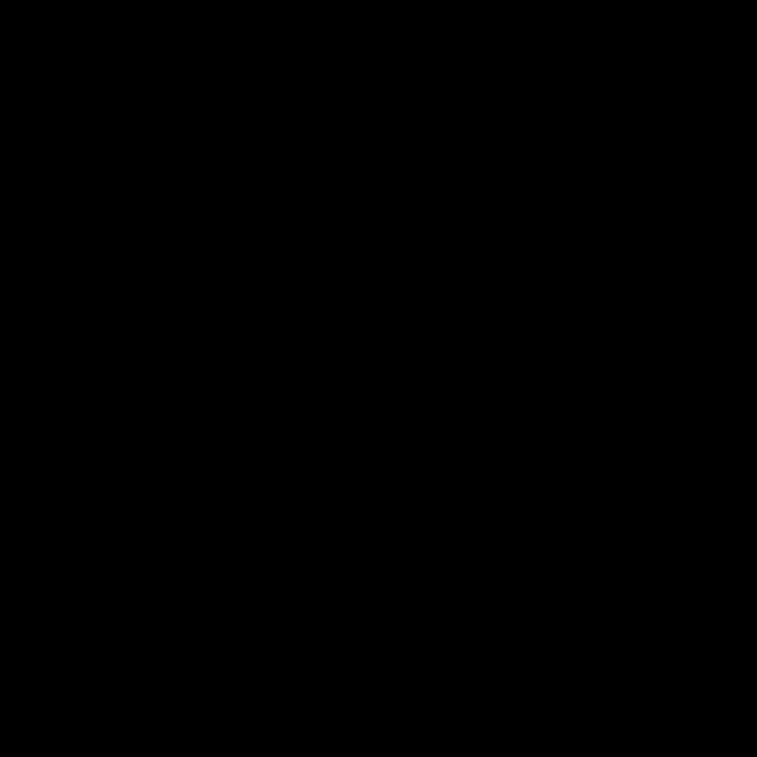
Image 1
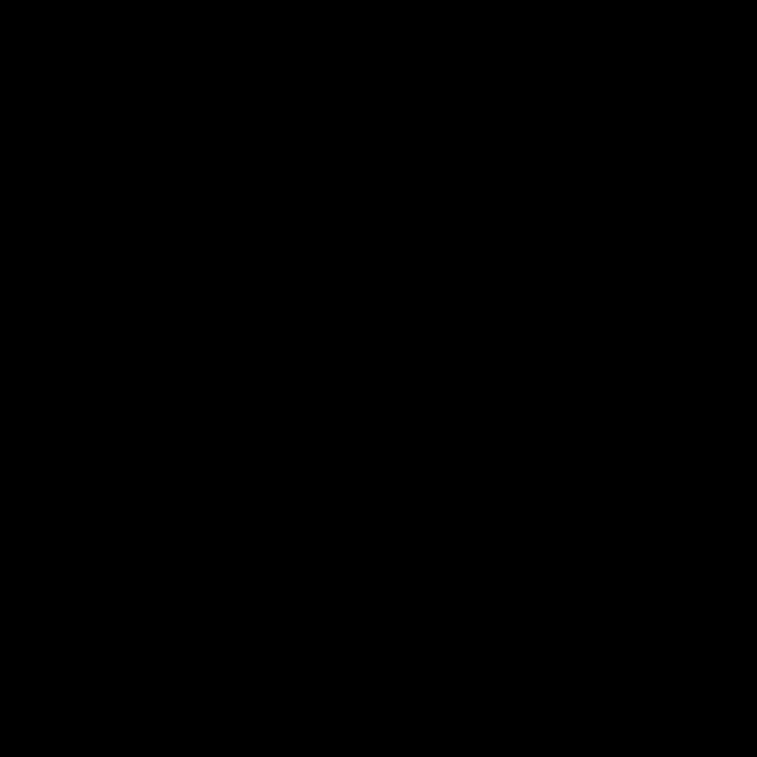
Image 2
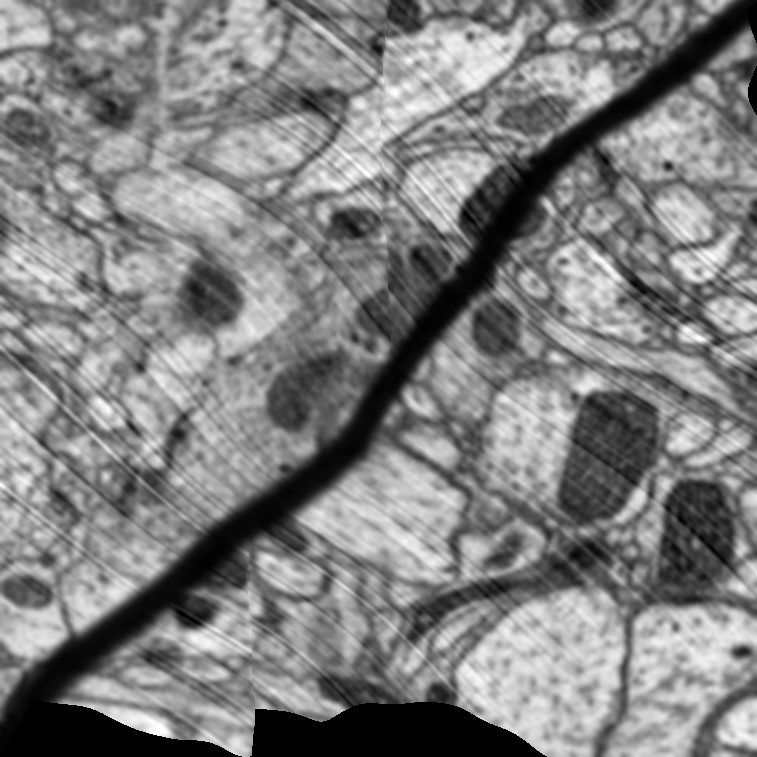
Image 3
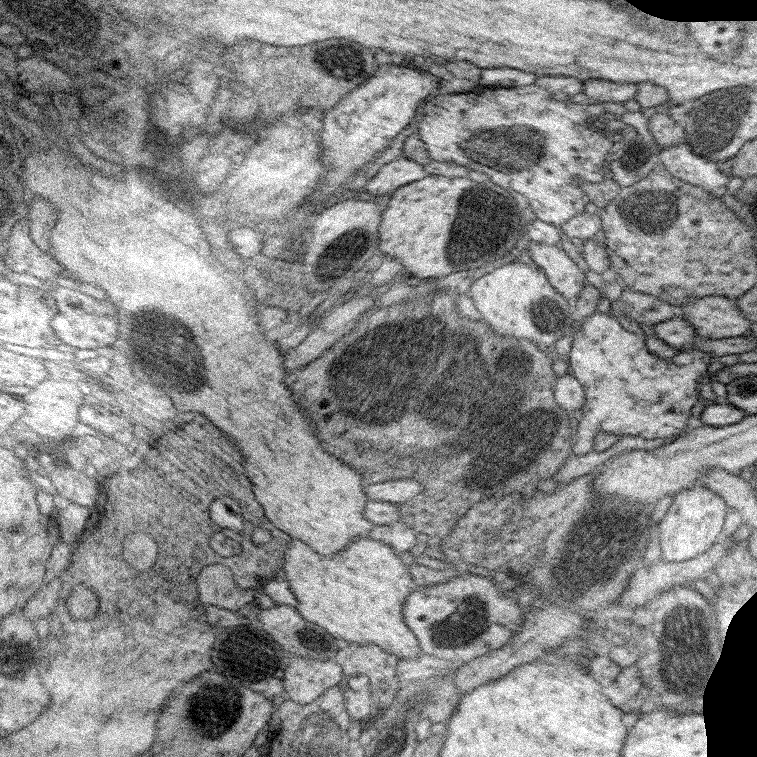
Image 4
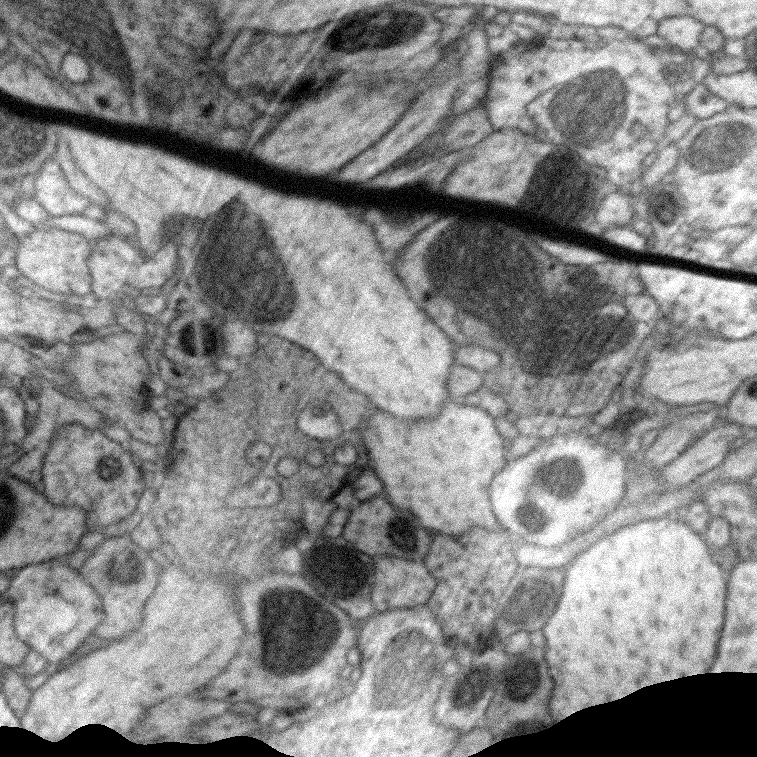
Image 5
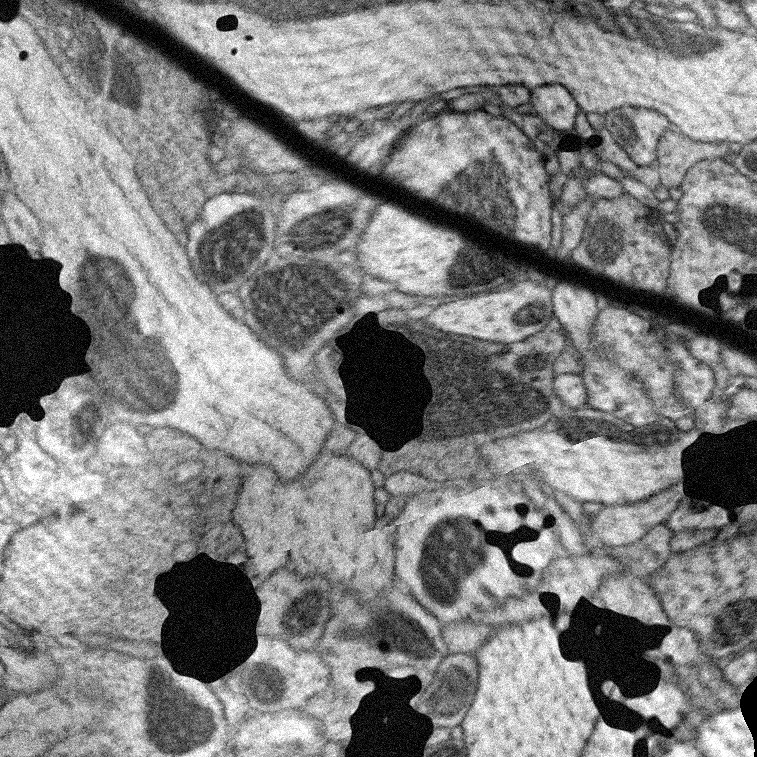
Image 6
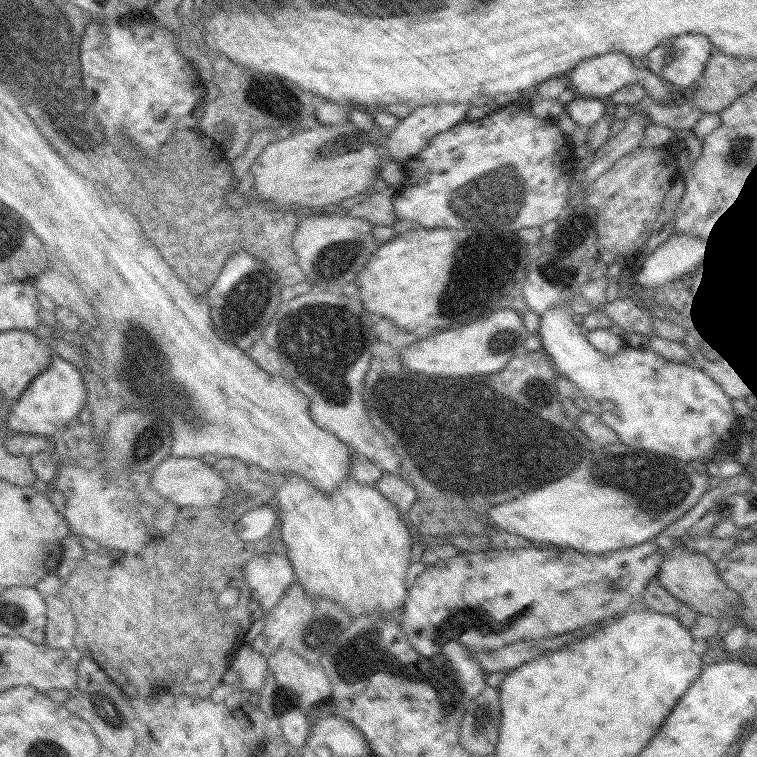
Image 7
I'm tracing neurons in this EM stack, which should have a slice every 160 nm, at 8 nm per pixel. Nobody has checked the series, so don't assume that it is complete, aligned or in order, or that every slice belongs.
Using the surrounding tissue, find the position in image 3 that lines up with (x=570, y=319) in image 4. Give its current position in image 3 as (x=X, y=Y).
(x=545, y=224)

